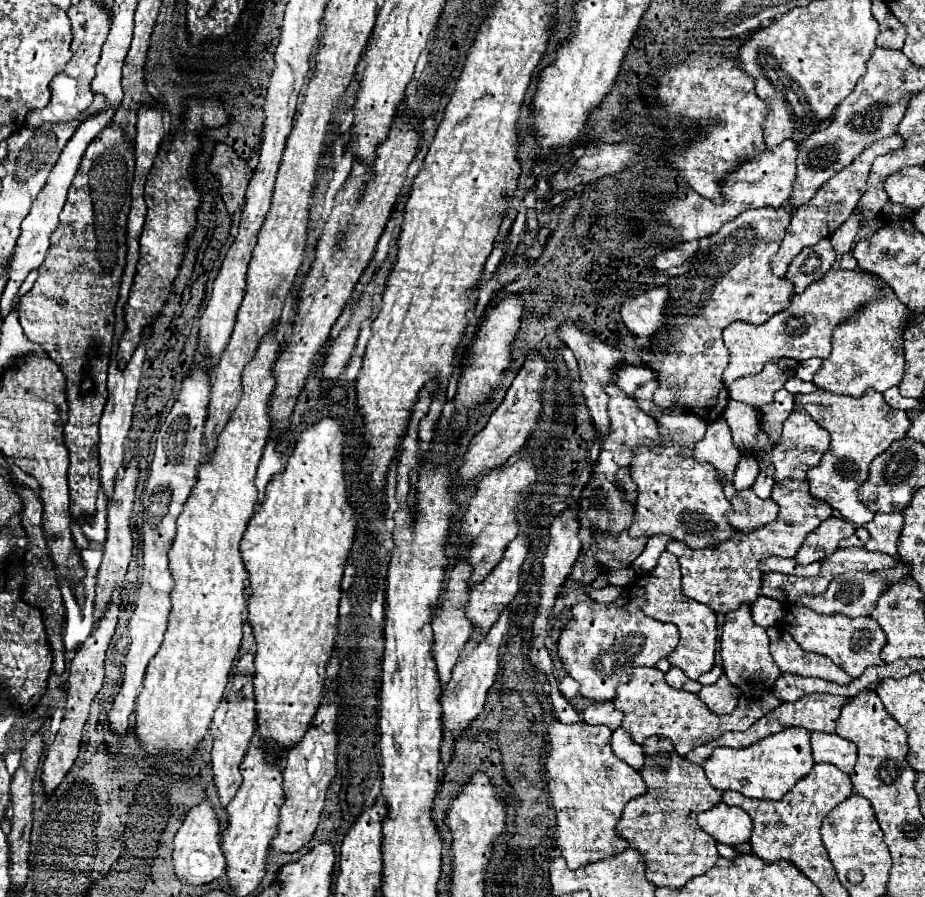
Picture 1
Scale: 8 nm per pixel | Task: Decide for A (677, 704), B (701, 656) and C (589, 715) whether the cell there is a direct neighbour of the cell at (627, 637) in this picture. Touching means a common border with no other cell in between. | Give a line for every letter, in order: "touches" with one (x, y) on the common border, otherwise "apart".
A: touches (630, 678)
B: touches (658, 619)
C: touches (602, 701)

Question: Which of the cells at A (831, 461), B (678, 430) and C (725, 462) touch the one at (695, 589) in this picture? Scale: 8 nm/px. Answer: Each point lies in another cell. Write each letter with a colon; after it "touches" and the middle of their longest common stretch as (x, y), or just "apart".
A: touches (816, 498)
B: touches (704, 547)
C: apart

